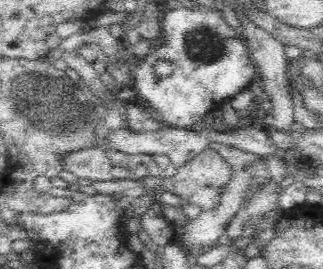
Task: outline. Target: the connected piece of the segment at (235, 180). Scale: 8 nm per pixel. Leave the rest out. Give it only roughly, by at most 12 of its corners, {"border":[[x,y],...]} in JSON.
{"border":[[252,168],[232,169],[217,204],[179,231],[180,243],[216,247],[245,200]]}

